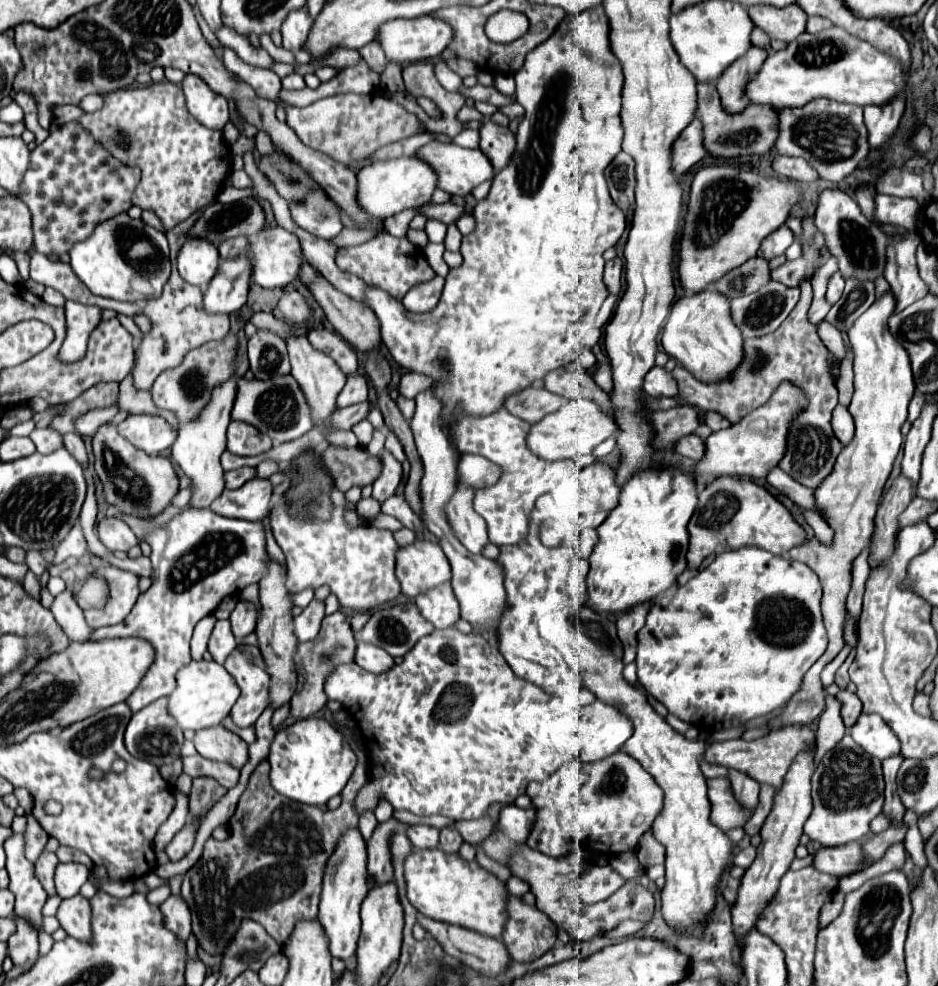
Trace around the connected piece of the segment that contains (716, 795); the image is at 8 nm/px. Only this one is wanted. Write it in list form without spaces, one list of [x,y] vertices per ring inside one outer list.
[[[710,778],[708,780],[708,798],[712,802],[710,820],[724,832],[744,826],[754,810],[744,808],[732,792],[728,778]]]

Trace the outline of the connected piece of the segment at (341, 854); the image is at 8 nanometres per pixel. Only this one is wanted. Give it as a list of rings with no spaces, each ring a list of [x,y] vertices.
[[[358,828],[346,830],[338,838],[338,846],[334,854],[326,862],[326,872],[322,880],[322,894],[320,894],[320,912],[318,920],[322,922],[328,940],[330,940],[330,954],[348,962],[354,958],[354,950],[360,936],[360,904],[368,894],[368,874],[366,874],[366,842]]]

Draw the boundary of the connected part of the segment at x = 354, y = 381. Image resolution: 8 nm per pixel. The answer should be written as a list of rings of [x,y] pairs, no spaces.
[[[356,372],[356,376],[348,376],[346,386],[338,394],[338,408],[356,404],[356,402],[364,402],[366,398],[368,398],[368,378]]]

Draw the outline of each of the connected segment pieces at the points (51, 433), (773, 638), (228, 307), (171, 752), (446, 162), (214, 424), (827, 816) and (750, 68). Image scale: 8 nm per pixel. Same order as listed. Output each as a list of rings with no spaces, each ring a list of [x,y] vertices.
[[[42,428],[42,430],[34,430],[30,434],[32,442],[36,444],[38,452],[40,454],[52,454],[54,450],[58,448],[64,448],[64,442],[62,442],[62,434],[58,434],[56,430],[52,428]]]
[[[756,546],[722,552],[684,586],[654,600],[646,624],[638,632],[638,680],[668,712],[704,732],[764,716],[796,694],[806,670],[828,646],[820,598],[820,580],[802,562],[774,556]]]
[[[240,254],[228,258],[220,264],[220,270],[210,280],[204,294],[204,308],[208,312],[232,314],[246,304],[250,278],[252,278],[252,258],[250,254]]]
[[[158,698],[156,702],[144,706],[136,714],[132,714],[132,720],[126,728],[126,750],[140,760],[152,762],[156,766],[162,764],[172,764],[176,758],[180,758],[180,748],[184,744],[184,730],[176,724],[174,718],[170,718],[168,712],[168,702],[170,698]]]
[[[428,142],[422,148],[418,148],[414,152],[416,158],[420,158],[422,162],[426,162],[438,176],[438,188],[448,192],[450,196],[466,196],[472,192],[472,188],[476,188],[478,184],[482,184],[484,180],[490,180],[494,176],[494,168],[490,164],[490,160],[480,152],[480,150],[468,150],[456,144],[442,144],[442,142]]]
[[[228,378],[220,382],[220,386],[214,388],[210,402],[204,406],[202,414],[198,414],[196,420],[188,422],[186,426],[180,426],[178,438],[172,446],[172,460],[192,478],[194,508],[206,508],[218,494],[224,490],[224,470],[220,466],[220,456],[226,450],[226,428],[230,424],[230,412],[236,400],[236,378]]]
[[[846,734],[834,750],[818,764],[812,776],[812,814],[804,824],[810,840],[822,846],[844,846],[870,834],[870,822],[882,812],[884,778],[882,762],[866,754],[850,734]]]
[[[750,46],[750,50],[744,56],[740,56],[720,74],[716,88],[718,88],[718,94],[720,94],[726,110],[742,112],[748,106],[746,96],[742,94],[742,90],[746,88],[746,78],[750,78],[750,74],[754,74],[754,70],[758,70],[758,66],[762,66],[766,56],[768,56],[768,52],[764,48]]]

